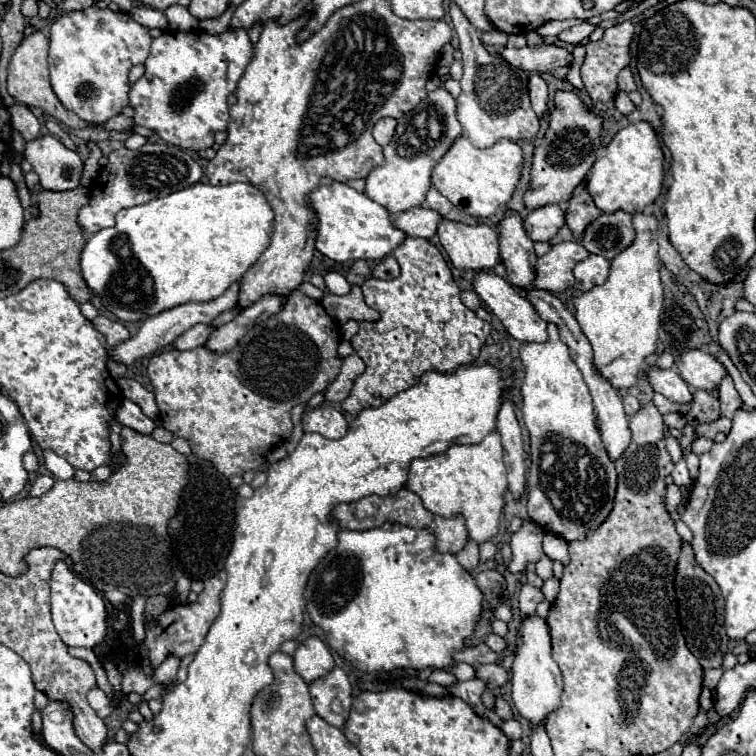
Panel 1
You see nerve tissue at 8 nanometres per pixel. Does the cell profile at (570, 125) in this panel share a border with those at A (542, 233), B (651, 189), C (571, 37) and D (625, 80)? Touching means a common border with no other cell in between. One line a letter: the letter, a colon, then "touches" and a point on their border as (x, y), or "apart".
A: touches (547, 204)
B: touches (591, 168)
C: apart
D: apart

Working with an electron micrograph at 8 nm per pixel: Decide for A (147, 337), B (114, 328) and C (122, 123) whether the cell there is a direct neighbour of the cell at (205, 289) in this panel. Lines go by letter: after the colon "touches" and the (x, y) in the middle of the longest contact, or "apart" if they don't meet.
A: touches (190, 301)
B: touches (113, 317)
C: apart

